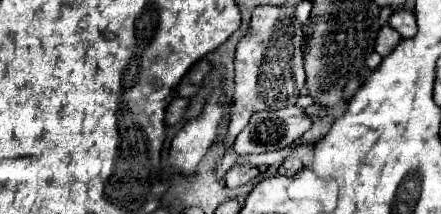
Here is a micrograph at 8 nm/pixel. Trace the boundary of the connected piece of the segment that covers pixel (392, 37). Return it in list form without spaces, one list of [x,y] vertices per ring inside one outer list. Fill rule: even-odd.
[[[388,24],[380,28],[380,34],[378,34],[378,40],[376,40],[376,52],[380,56],[388,56],[388,52],[392,52],[392,48],[402,40],[402,36],[390,28]]]

